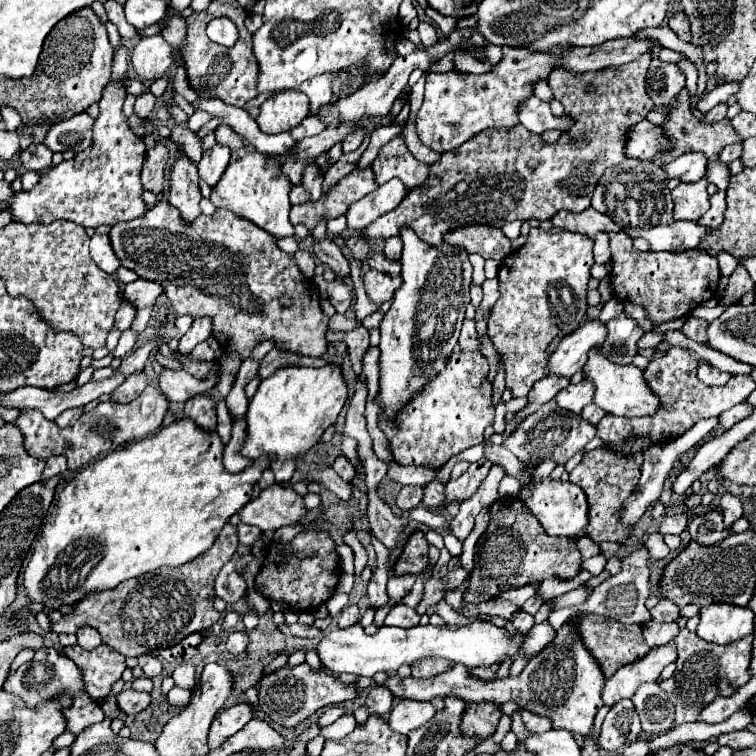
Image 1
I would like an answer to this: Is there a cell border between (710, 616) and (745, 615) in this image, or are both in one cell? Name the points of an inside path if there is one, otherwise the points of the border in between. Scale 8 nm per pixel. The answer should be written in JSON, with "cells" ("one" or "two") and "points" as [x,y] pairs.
{"cells":"one","points":[[736,620]]}

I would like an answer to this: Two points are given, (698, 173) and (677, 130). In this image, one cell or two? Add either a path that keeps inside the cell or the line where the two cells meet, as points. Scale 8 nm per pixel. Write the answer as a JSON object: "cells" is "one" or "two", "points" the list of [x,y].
{"cells":"two","points":[[664,167],[665,165],[671,164],[671,161],[678,159],[681,155],[684,155],[685,153],[691,151],[704,153],[708,158]]}

